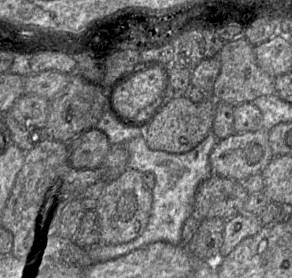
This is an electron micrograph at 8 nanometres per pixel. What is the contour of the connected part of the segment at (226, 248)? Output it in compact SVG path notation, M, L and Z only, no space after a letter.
M242 210L225 221L224 240L220 248L219 259L228 256L244 239L259 232L262 224L258 216Z

